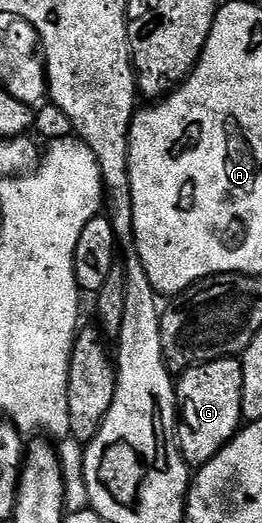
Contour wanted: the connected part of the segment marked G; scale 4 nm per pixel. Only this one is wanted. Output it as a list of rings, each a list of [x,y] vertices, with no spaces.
[[[238,358],[213,360],[197,364],[195,368],[181,373],[176,384],[176,404],[180,409],[180,423],[176,436],[180,441],[182,457],[187,465],[207,464],[222,447],[243,427],[242,419],[242,361]]]

